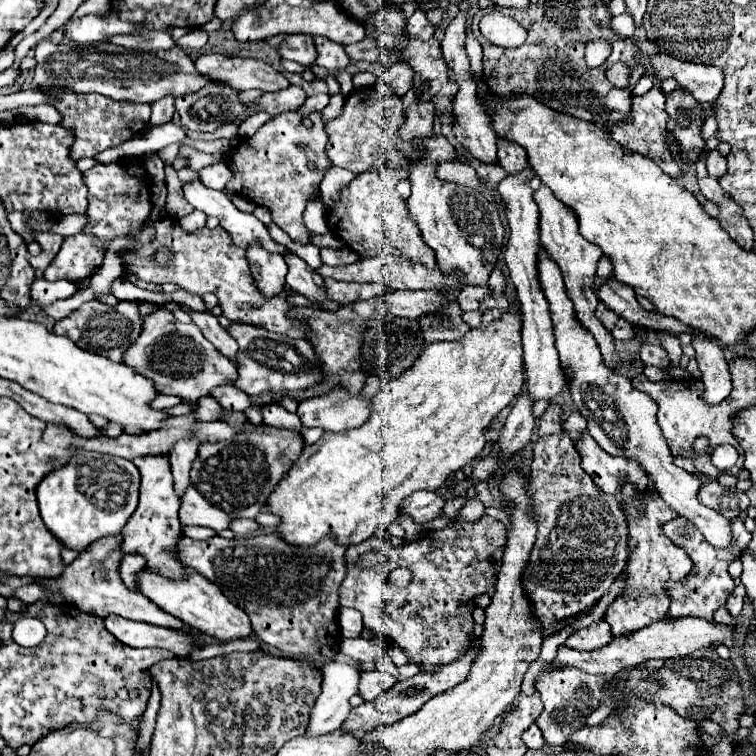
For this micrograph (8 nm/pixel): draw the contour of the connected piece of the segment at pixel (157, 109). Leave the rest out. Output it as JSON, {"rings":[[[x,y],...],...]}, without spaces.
{"rings":[[[163,96],[161,100],[151,102],[151,108],[153,108],[153,114],[151,114],[151,124],[153,126],[171,122],[171,116],[175,112],[175,98],[173,96]]]}

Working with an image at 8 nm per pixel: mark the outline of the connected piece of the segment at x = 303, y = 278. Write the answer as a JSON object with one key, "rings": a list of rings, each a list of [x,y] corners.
{"rings":[[[287,250],[285,262],[289,266],[287,284],[295,292],[303,294],[307,300],[311,300],[313,304],[319,304],[325,310],[339,308],[337,304],[331,304],[331,300],[327,300],[327,296],[323,296],[323,278],[313,268],[309,268],[299,256],[295,256],[291,250]]]}

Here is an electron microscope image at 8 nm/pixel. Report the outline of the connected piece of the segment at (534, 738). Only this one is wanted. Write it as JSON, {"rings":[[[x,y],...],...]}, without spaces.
{"rings":[[[531,724],[525,732],[523,732],[523,742],[529,750],[539,750],[543,746],[543,736],[539,732],[537,724]]]}

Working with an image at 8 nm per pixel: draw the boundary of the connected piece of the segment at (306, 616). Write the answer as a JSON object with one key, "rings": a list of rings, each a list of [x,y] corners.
{"rings":[[[265,534],[265,536],[253,536],[253,538],[233,538],[225,540],[221,536],[209,538],[205,542],[191,540],[187,536],[179,538],[177,542],[177,556],[187,566],[199,570],[209,582],[217,584],[221,592],[239,606],[251,620],[253,634],[267,646],[277,648],[283,656],[291,658],[313,658],[321,652],[323,646],[339,648],[341,644],[341,632],[337,626],[337,590],[345,576],[345,564],[343,564],[343,550],[337,544],[331,544],[331,540],[323,540],[323,544],[317,544],[315,548],[291,548],[289,544],[283,544],[279,534]]]}

